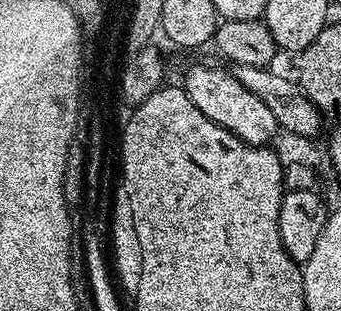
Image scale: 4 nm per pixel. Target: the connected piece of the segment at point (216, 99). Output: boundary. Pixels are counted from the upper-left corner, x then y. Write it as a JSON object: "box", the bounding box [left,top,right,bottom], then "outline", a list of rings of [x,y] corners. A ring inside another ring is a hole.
{"box":[182,66,278,146],"outline":[[[192,66],[188,70],[188,75],[182,81],[182,88],[194,100],[198,112],[214,124],[226,128],[234,136],[238,136],[246,144],[251,146],[263,146],[271,143],[271,138],[278,134],[278,127],[270,108],[250,92],[236,79],[235,73],[219,70],[216,66]]]}

